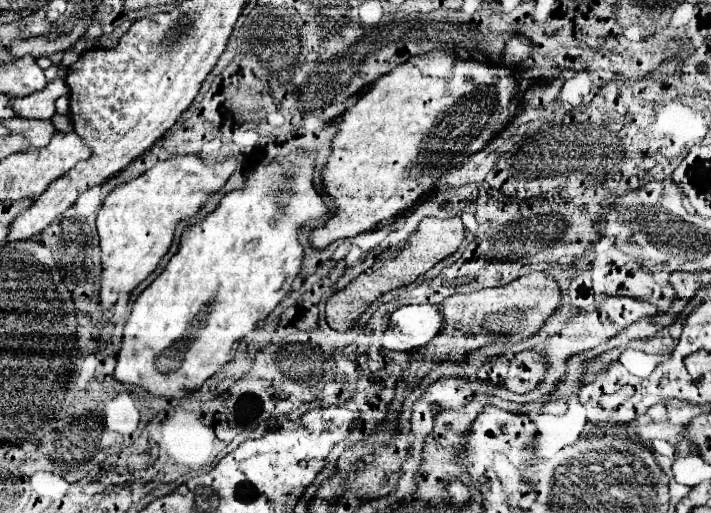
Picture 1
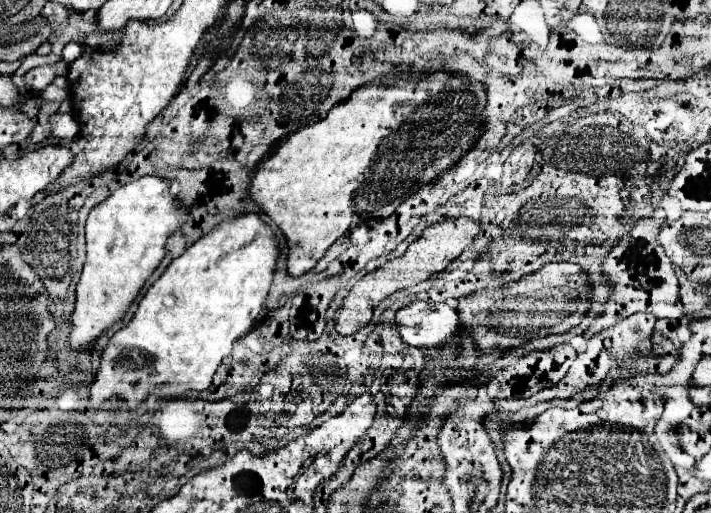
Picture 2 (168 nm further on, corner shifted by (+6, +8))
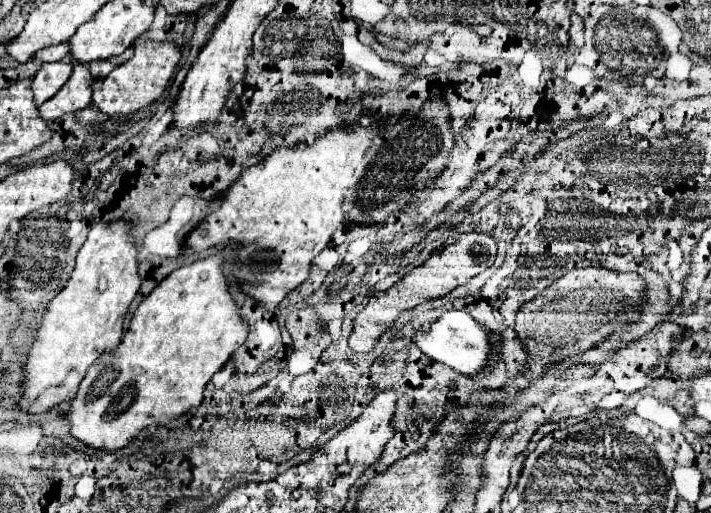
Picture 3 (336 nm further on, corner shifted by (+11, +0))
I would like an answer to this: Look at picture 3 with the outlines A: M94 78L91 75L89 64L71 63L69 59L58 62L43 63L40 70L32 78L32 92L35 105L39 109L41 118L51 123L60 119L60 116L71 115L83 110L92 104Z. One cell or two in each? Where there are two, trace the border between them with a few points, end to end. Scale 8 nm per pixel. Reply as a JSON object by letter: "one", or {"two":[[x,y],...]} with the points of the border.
{"A":{"two":[[74,64],[66,82],[47,101],[44,101],[38,107]]}}

